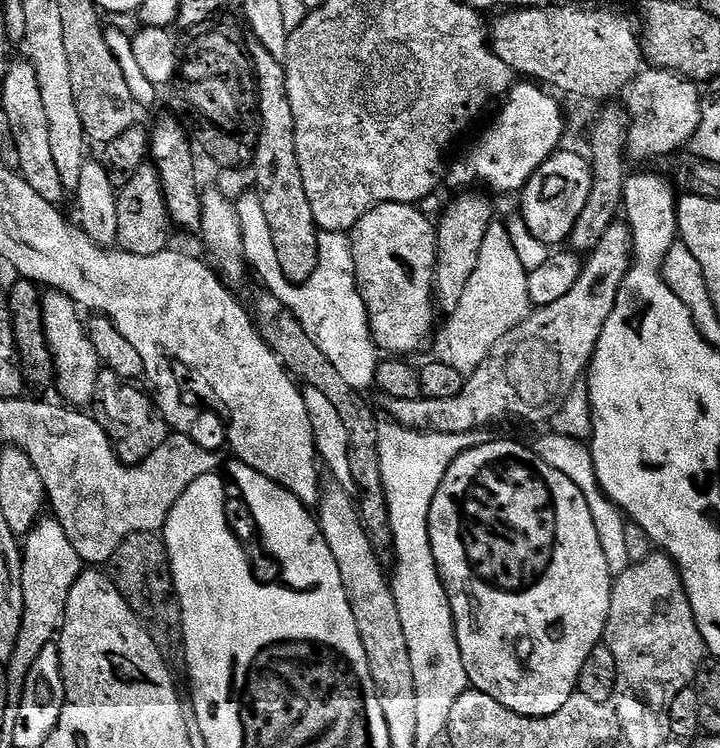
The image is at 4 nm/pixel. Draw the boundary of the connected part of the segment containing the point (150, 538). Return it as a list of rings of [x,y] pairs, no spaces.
[[[139,532],[128,536],[114,550],[110,561],[110,575],[114,586],[126,598],[130,610],[140,619],[140,625],[150,634],[154,646],[164,655],[165,660],[175,661],[184,647],[184,627],[180,599],[174,586],[172,567],[168,561],[168,547],[155,532]]]

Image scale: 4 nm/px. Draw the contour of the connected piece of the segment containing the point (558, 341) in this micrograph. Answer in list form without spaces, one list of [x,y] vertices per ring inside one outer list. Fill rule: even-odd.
[[[617,222],[606,230],[602,242],[587,253],[586,261],[580,269],[578,282],[573,288],[545,308],[536,308],[510,334],[506,334],[496,343],[494,350],[478,366],[478,370],[467,377],[462,394],[454,398],[426,398],[423,394],[418,398],[379,397],[380,404],[389,412],[391,419],[403,428],[413,428],[416,432],[437,432],[438,434],[475,433],[476,428],[484,428],[487,424],[496,424],[499,420],[525,420],[528,424],[550,422],[558,410],[562,410],[562,402],[574,390],[574,386],[585,379],[592,355],[596,352],[598,338],[602,334],[602,326],[606,326],[606,318],[610,318],[610,310],[614,310],[614,302],[618,302],[618,290],[622,290],[622,282],[632,269],[632,229],[627,223]]]

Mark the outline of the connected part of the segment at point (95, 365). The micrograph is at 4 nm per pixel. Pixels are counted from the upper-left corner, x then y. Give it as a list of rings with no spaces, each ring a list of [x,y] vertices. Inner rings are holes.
[[[48,290],[40,301],[42,306],[42,324],[49,350],[52,351],[52,363],[56,366],[55,387],[60,387],[63,399],[72,406],[88,406],[96,398],[96,383],[102,371],[102,365],[94,346],[88,337],[85,321],[80,320],[81,309],[65,294]]]

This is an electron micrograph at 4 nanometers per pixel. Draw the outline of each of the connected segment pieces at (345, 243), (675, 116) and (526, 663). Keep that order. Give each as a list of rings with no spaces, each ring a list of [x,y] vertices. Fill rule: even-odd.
[[[320,232],[318,252],[318,266],[309,280],[295,285],[286,278],[286,274],[280,276],[278,302],[287,306],[294,318],[302,322],[302,330],[314,338],[314,346],[330,358],[330,366],[342,374],[342,379],[351,388],[371,389],[376,383],[376,368],[382,356],[372,336],[366,302],[356,286],[351,237],[342,232]]]
[[[645,67],[640,75],[628,85],[628,126],[627,155],[633,161],[656,160],[659,156],[679,153],[680,147],[691,145],[692,136],[698,130],[702,118],[702,92],[693,81],[677,72],[665,68]]]
[[[492,440],[489,444],[480,442],[476,447],[458,454],[450,470],[446,470],[446,478],[442,478],[438,494],[434,494],[428,529],[436,565],[450,598],[458,648],[462,650],[462,662],[466,666],[469,685],[477,692],[490,694],[494,702],[502,702],[502,706],[514,710],[514,714],[539,717],[558,714],[558,710],[562,710],[562,706],[566,706],[566,702],[577,695],[582,666],[590,657],[590,652],[603,641],[612,605],[614,577],[610,566],[606,566],[606,554],[602,554],[602,542],[598,542],[598,530],[582,490],[578,490],[578,486],[574,486],[574,482],[570,482],[562,470],[554,470],[554,466],[547,464],[529,445],[527,448],[516,440]]]

